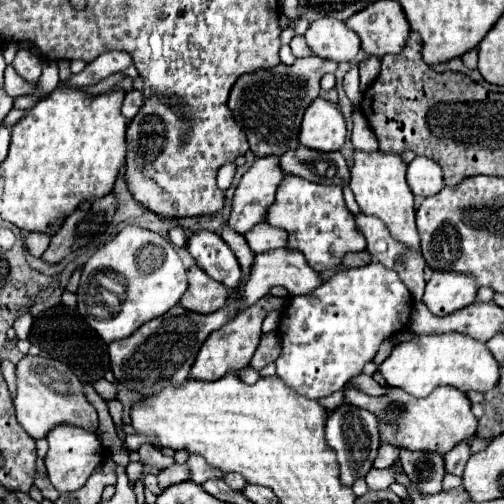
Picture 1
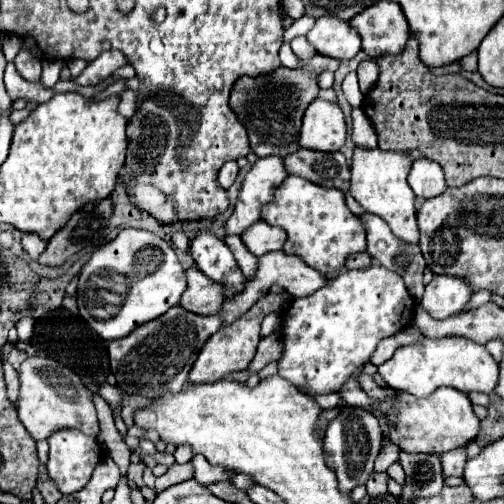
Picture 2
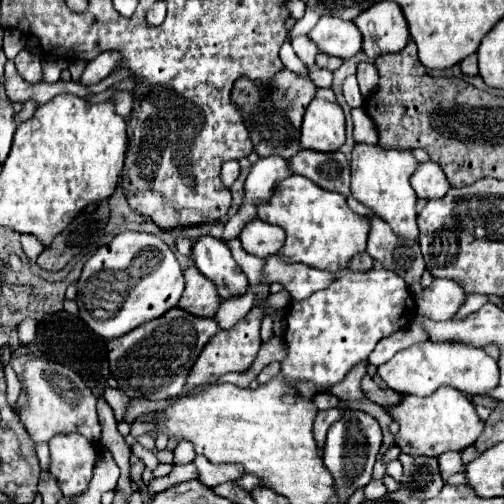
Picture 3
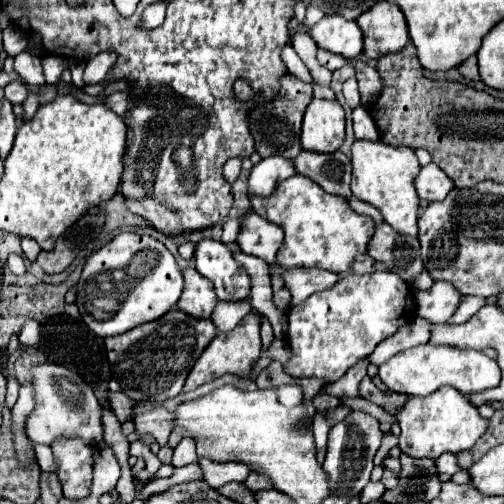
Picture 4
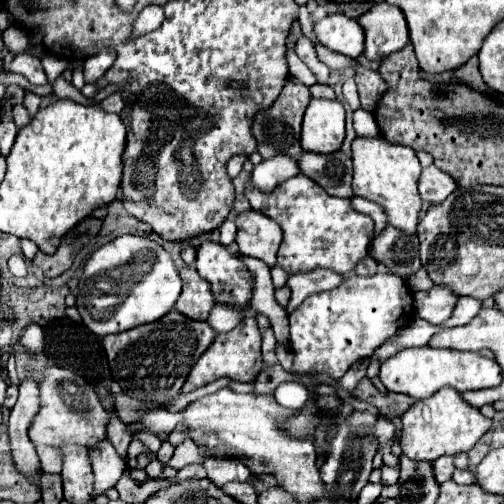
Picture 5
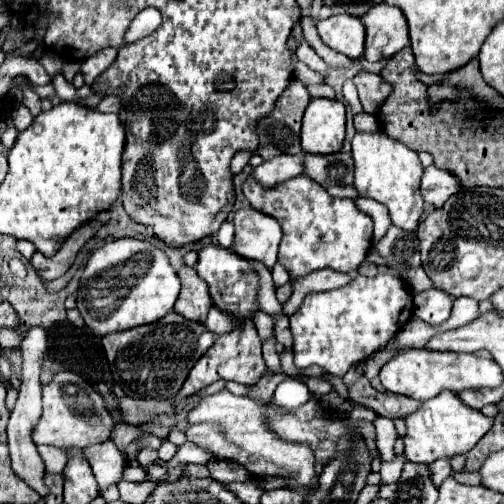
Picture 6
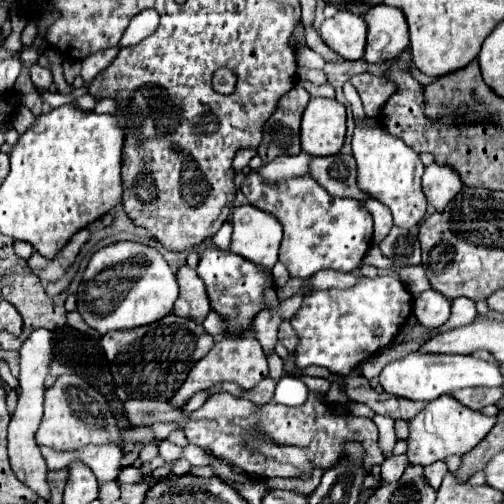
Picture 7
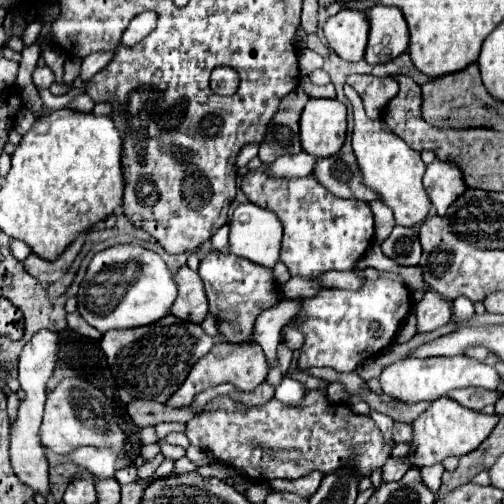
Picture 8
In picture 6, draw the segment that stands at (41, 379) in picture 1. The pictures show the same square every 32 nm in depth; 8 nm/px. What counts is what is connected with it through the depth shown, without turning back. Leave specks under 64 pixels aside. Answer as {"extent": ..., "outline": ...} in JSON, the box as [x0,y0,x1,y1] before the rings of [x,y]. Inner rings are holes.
{"extent":[32,372,114,448],"outline":[[[54,372],[52,380],[42,386],[42,404],[44,404],[42,416],[36,424],[36,428],[32,430],[34,444],[50,444],[50,446],[56,446],[56,448],[72,448],[72,446],[86,448],[88,444],[100,444],[100,442],[110,440],[110,430],[112,430],[112,424],[114,424],[112,416],[106,410],[100,394],[94,392],[94,388],[88,382],[84,382],[78,374],[74,374],[74,372]]]}

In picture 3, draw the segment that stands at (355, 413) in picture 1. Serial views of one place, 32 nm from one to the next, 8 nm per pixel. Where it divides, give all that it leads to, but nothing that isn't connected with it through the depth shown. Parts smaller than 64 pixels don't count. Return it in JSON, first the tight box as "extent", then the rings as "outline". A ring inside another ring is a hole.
{"extent":[324,408,382,500],"outline":[[[348,408],[342,414],[342,418],[330,426],[324,444],[324,464],[336,480],[336,492],[342,500],[348,500],[356,488],[362,488],[370,482],[380,446],[382,446],[382,430],[376,418],[372,418],[362,410]]]}

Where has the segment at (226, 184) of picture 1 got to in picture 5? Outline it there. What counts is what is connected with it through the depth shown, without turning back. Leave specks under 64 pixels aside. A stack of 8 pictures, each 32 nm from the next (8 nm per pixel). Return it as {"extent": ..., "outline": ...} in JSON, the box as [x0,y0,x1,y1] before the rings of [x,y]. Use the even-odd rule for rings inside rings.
{"extent":[226,156,246,180],"outline":[[[234,156],[234,158],[228,160],[228,164],[226,164],[226,174],[230,176],[230,180],[234,180],[234,178],[240,174],[244,160],[246,160],[246,156]]]}

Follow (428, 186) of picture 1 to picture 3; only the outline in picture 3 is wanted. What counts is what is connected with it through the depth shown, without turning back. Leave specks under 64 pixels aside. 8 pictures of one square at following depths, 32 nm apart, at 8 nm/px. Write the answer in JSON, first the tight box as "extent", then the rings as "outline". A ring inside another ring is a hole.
{"extent":[410,162,450,200],"outline":[[[418,162],[416,170],[410,178],[410,184],[412,184],[414,192],[418,194],[418,198],[424,198],[424,200],[440,198],[450,188],[442,168],[436,162]]]}

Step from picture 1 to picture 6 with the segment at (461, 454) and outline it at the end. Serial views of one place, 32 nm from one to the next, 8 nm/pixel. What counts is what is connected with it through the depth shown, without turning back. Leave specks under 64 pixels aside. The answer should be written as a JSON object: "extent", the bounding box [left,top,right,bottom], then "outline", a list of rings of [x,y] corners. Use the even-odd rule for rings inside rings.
{"extent":[430,458,452,486],"outline":[[[440,458],[436,462],[430,464],[430,474],[432,474],[432,480],[436,486],[440,486],[450,474],[452,474],[452,466],[450,466],[450,460],[446,458]]]}

